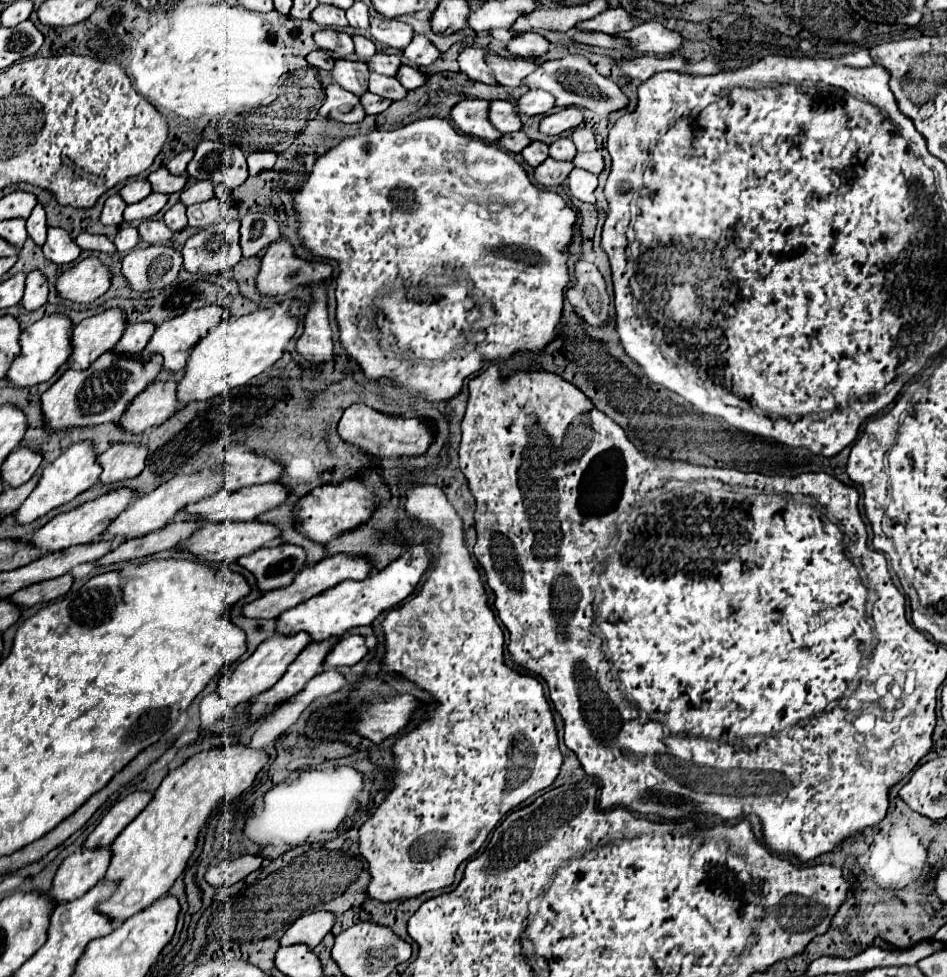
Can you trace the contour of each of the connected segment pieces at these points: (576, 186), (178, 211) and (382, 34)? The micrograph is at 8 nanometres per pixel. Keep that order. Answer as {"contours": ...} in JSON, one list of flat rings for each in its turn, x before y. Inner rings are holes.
{"contours":[[[574,169,568,175,570,193,584,203,596,203,596,199,594,199,594,189,596,187,598,187,598,177,584,171,584,169]],[[176,203,172,209,166,211,164,223,166,223,172,231,184,229,184,227,186,227,186,207,184,207,182,203]],[[376,15,372,17,370,21,370,35,390,47,390,49,398,49,398,51,404,51,408,47,408,43,412,41,414,37,414,31,410,25,398,21,398,19,388,19,388,17,382,17,382,15]]]}

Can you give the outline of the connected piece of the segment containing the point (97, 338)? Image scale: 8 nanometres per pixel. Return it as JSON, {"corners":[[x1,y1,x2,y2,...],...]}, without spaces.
{"corners":[[108,309,80,321,72,331,72,355,68,365,88,369,100,355,108,353,126,329,126,319,116,309]]}

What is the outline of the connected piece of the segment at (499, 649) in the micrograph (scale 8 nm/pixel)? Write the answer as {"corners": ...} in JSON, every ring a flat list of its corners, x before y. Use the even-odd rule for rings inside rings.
{"corners":[[436,485,410,487,406,491,404,511,416,519,418,525,432,527,440,533,440,551,434,571,414,595,414,601,406,601,400,609,392,609,382,621,382,643,386,653,380,669,406,677,426,691,432,703,424,707,420,725,392,745,394,787,358,831,358,851,368,861,370,873,366,897,378,903,404,901,420,897,426,891,450,887,458,865,482,847,496,823,528,797,550,787,562,765,558,733,542,685,528,673,516,671,504,663,504,633,488,605,480,573,466,549,462,519,448,503,444,491],[410,643,416,645,416,657,426,663,420,669,402,667,400,659]]}

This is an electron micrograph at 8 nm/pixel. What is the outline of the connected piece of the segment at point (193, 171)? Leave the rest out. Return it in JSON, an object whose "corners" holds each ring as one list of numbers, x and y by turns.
{"corners":[[202,141,198,145,192,161,188,163,186,173,188,173,188,177,192,177,196,181,206,179,206,181,212,181,212,183,222,183,232,191,232,189,240,187,248,179,246,155,238,147,226,147,222,141]]}

